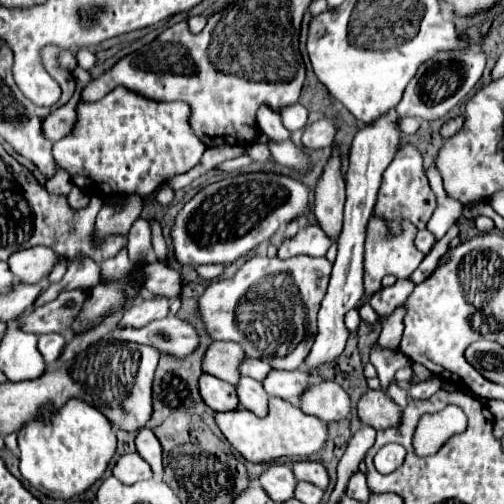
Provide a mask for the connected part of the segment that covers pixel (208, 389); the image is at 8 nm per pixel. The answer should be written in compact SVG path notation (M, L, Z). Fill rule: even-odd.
M212 375L200 377L200 395L208 407L214 411L234 411L238 409L238 395L236 387L224 383Z

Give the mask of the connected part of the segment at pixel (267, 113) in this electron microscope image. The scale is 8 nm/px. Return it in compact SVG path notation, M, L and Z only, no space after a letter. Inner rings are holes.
M260 107L258 111L258 123L264 135L268 135L270 141L288 141L290 131L282 125L282 119L270 109L270 107Z

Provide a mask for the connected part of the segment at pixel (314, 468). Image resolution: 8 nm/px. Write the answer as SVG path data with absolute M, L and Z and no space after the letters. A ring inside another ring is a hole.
M298 461L292 465L292 471L298 481L308 481L314 483L320 489L326 489L330 483L330 475L322 463L316 461Z

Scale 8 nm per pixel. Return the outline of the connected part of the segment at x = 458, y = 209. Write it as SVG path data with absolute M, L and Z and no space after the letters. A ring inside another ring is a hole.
M434 165L428 171L428 181L430 181L432 191L436 193L436 203L438 205L436 205L436 211L434 211L432 219L428 221L426 229L436 237L436 241L440 241L448 233L450 227L458 225L458 221L462 217L462 207L464 205L446 195L446 191L442 187L442 179L440 179L440 175L438 175Z

